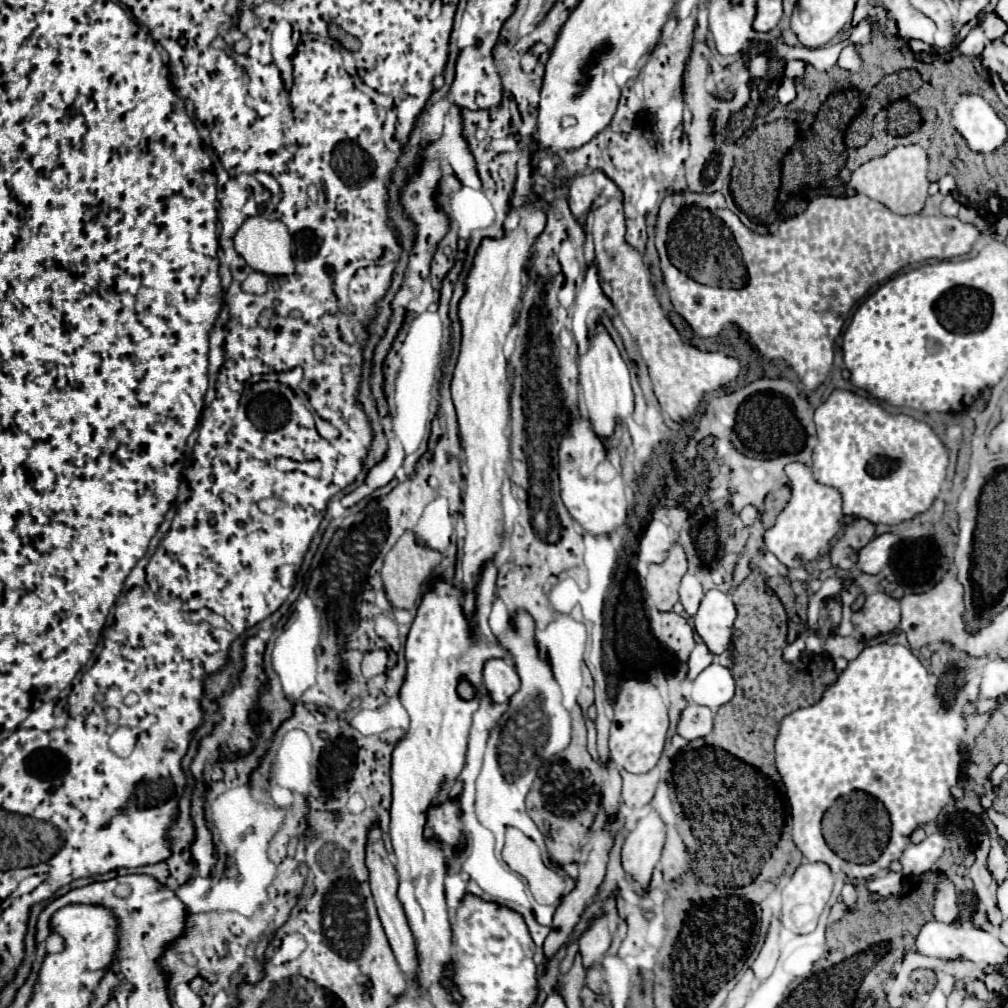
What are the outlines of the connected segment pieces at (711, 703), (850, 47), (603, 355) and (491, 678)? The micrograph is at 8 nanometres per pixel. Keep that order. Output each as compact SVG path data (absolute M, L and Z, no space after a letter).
M712 662L692 682L688 702L708 706L712 712L716 712L722 704L730 702L732 696L734 696L734 678L730 670L718 662Z
M846 44L844 46L844 50L840 52L840 58L838 58L838 66L848 70L848 72L858 72L862 68L862 58L858 54L856 44Z
M596 324L594 334L588 340L588 350L578 358L578 370L580 370L580 384L584 390L584 398L580 404L584 404L582 414L592 422L592 428L598 436L610 436L614 432L614 426L618 420L626 422L626 418L634 410L634 394L630 388L630 372L620 356L618 346L614 344L612 336L606 332L602 324Z
M492 658L484 664L484 686L494 702L508 702L520 688L514 664L506 658Z

